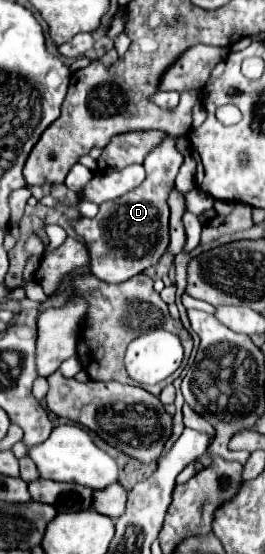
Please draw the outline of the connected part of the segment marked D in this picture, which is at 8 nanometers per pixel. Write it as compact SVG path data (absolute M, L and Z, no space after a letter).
M169 136L161 146L157 146L145 158L143 166L147 178L135 190L105 202L99 206L95 218L77 218L71 222L73 230L83 238L89 250L89 270L103 282L123 282L135 274L157 266L161 256L169 246L169 206L167 194L169 186L175 182L175 176L183 164L181 152L175 148L173 136Z

